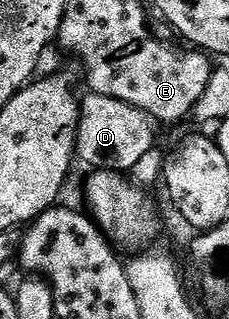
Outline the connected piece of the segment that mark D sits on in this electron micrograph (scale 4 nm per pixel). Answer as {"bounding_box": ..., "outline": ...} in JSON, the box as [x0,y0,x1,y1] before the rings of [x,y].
{"bounding_box":[77,92,156,174],"outline":[[[87,92],[85,96],[81,98],[78,110],[77,160],[91,165],[89,168],[94,171],[109,169],[111,173],[120,174],[133,171],[136,163],[140,163],[140,159],[144,159],[144,155],[148,155],[148,151],[156,148],[154,118],[148,116],[144,111],[140,111],[120,99],[112,99],[108,95]]]}

